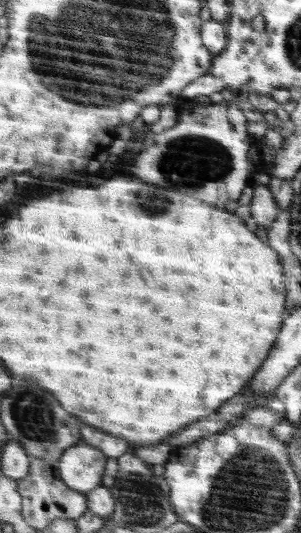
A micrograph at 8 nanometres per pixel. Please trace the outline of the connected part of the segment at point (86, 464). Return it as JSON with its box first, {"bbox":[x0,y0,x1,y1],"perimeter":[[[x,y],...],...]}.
{"bbox":[57,440,106,494],"perimeter":[[[80,440],[63,452],[57,462],[57,469],[63,483],[77,492],[87,494],[102,484],[106,460],[102,449]]]}

